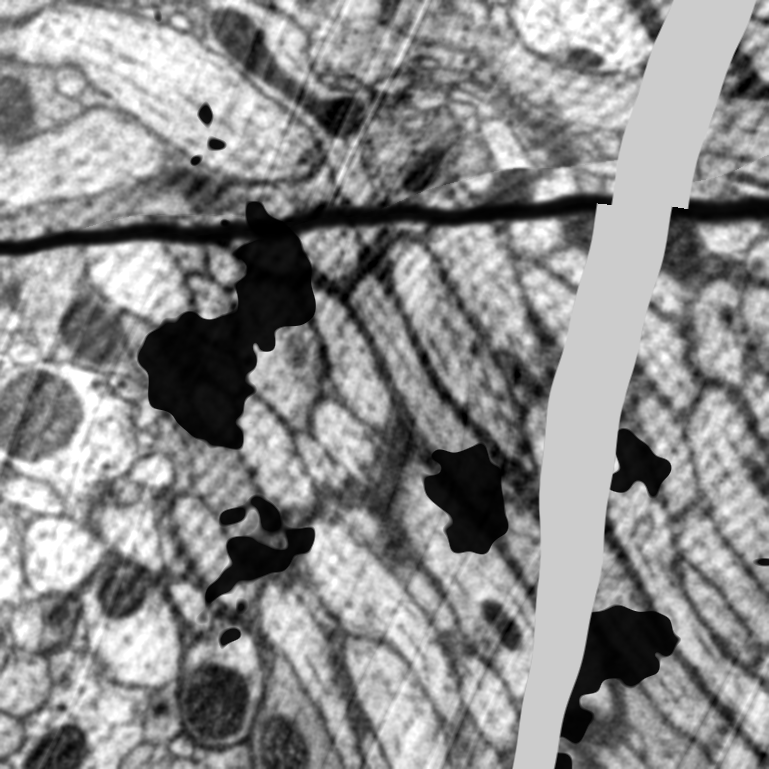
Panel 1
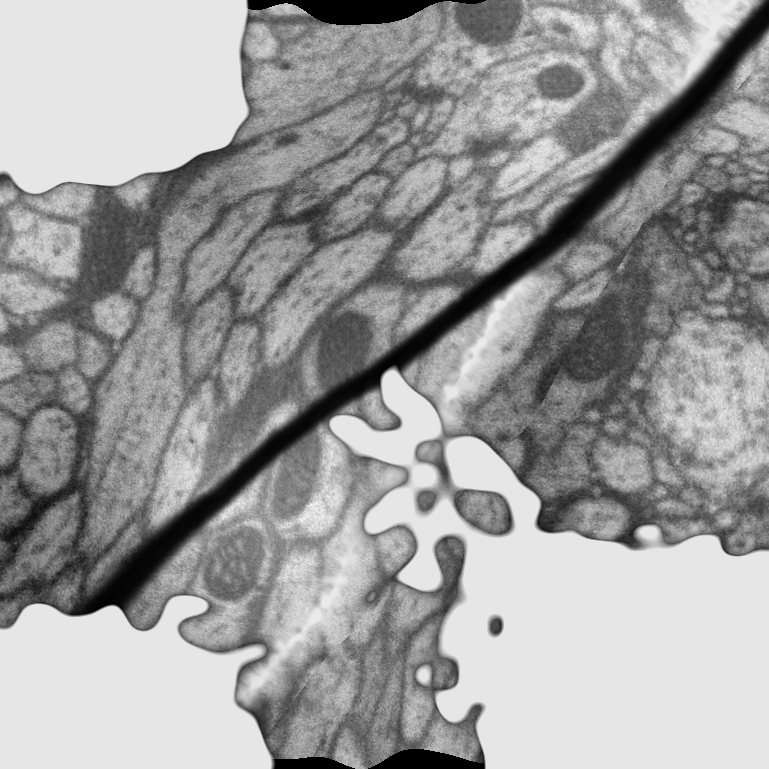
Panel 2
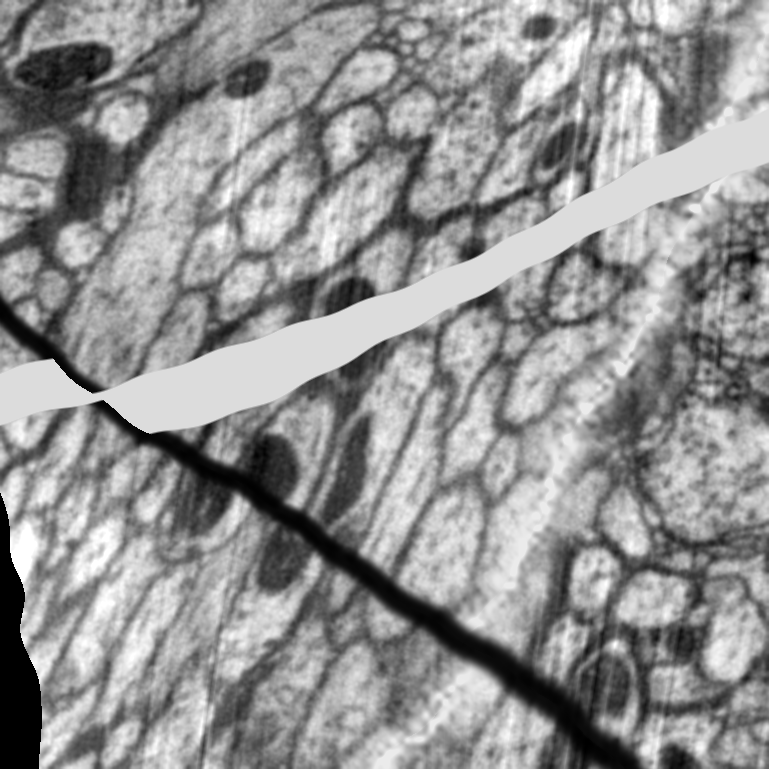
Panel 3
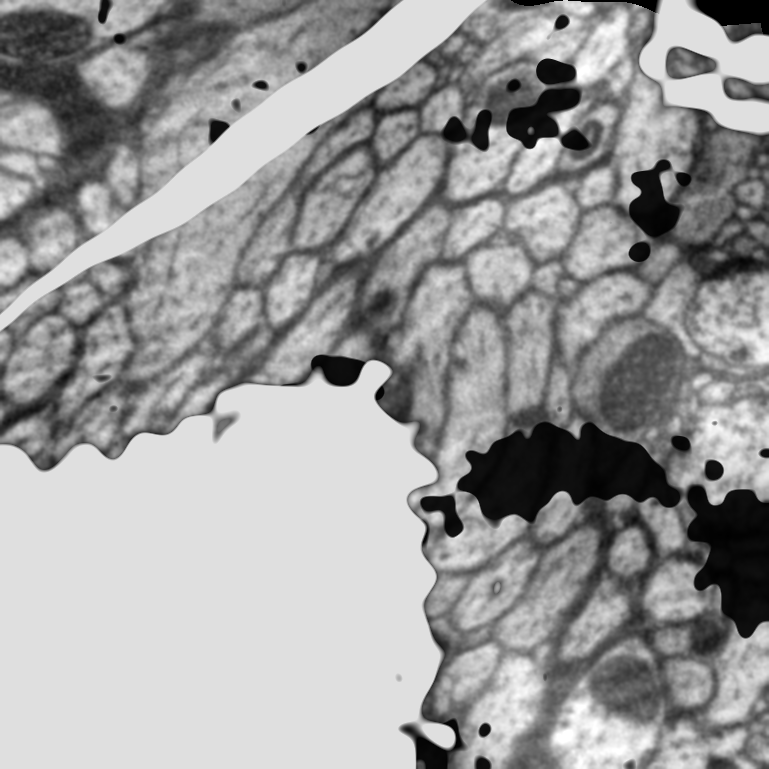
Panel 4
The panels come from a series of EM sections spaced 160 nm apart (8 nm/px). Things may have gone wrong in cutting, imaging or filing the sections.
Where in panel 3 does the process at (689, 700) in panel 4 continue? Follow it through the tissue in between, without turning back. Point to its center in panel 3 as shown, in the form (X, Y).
(676, 686)

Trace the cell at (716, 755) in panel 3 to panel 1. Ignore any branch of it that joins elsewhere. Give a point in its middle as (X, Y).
(21, 688)

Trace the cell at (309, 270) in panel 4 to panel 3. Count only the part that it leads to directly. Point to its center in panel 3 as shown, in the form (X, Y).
(237, 296)

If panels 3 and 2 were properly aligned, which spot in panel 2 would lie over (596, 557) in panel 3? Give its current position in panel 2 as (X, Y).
(602, 498)

